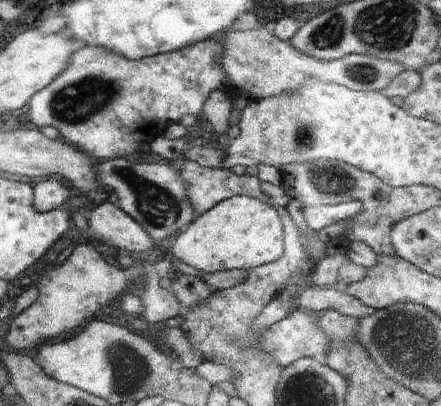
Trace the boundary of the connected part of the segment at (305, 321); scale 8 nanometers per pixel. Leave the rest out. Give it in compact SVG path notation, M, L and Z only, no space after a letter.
M295 307L287 317L261 331L260 347L266 353L272 354L282 368L301 357L314 357L323 361L328 349L329 337L317 324L319 315L317 312Z

